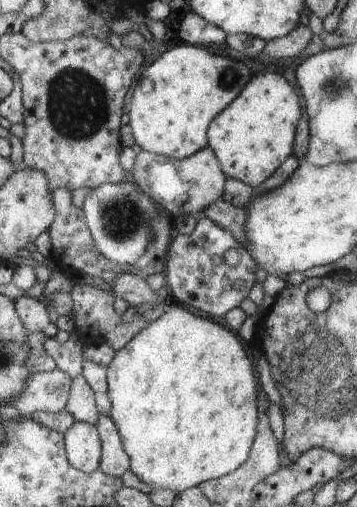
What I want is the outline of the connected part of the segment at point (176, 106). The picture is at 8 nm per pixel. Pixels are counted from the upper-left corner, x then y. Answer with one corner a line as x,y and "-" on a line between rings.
185,43
166,50
142,71
138,83
133,85
128,117
136,144
147,152
177,160
200,152
208,145
209,123
238,97
253,74
254,72
246,65
245,58
237,60
228,55
216,55
216,53
210,53
208,49
203,49
202,46

